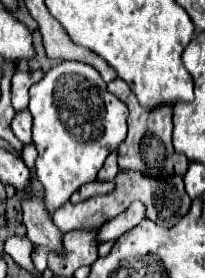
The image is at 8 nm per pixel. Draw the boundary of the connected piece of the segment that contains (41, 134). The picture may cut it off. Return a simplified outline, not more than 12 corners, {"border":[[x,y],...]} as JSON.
{"border":[[63,61],[31,87],[49,215],[95,181],[129,109]]}

